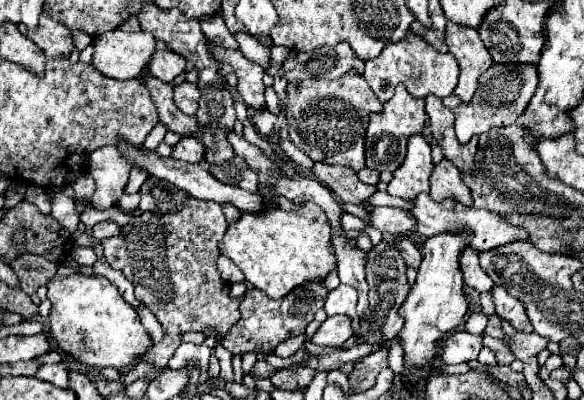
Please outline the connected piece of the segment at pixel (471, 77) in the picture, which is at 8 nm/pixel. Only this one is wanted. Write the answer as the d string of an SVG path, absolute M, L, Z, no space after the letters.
M449 21L445 35L447 35L449 53L457 59L461 69L455 95L461 101L469 103L477 89L479 77L485 73L485 69L493 65L491 55L487 53L487 47L483 45L483 41L479 41L479 33L475 29L467 29Z

